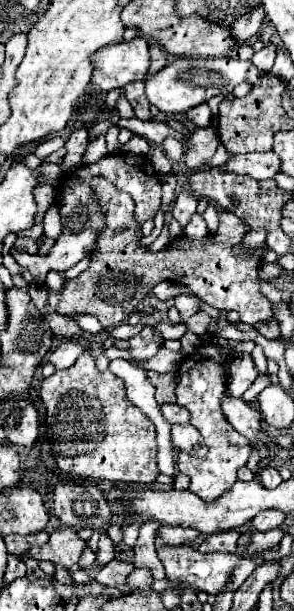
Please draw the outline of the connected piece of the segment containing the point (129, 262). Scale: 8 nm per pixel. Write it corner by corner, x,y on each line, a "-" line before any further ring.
103,177
91,179
89,185
97,197
101,215
105,217
105,227
97,235
89,267
75,279
67,279
59,295
49,293
51,309
67,317
73,317
75,313
89,313
97,317
105,329
113,329
131,313
141,309
145,297
149,295
149,287
143,285
144,281
152,285
171,281
189,287
191,293
199,295
211,307
237,311
243,323
255,325
271,319
271,303
259,289
259,265
269,251
267,245
263,243
259,249
243,249
241,253
231,251
233,247
243,247
243,237
249,233
249,225
245,225
245,221
233,217
229,211
219,211
219,227
215,233
207,233
199,241
179,237
167,243
163,251
150,253
147,247
139,245
143,233
133,217
133,199
129,193
117,189
109,181
103,181

